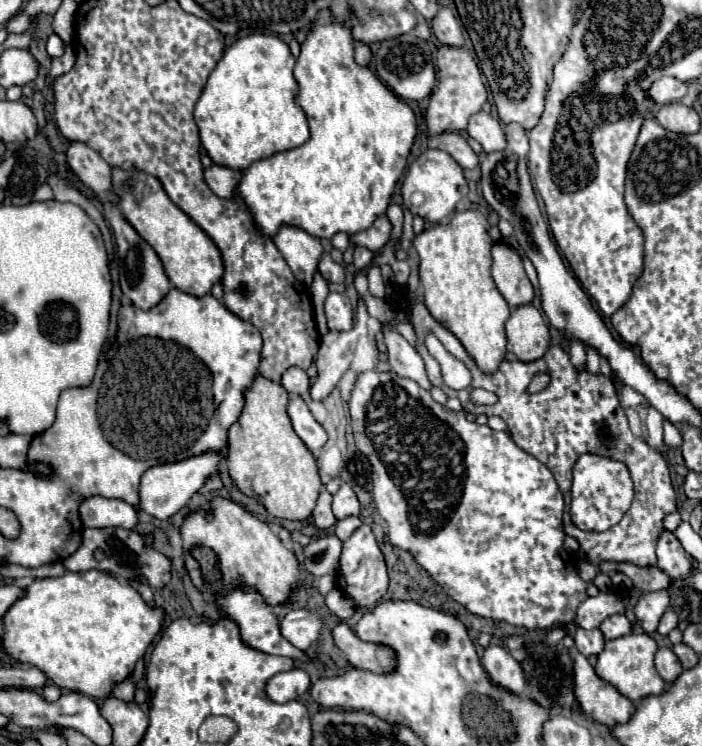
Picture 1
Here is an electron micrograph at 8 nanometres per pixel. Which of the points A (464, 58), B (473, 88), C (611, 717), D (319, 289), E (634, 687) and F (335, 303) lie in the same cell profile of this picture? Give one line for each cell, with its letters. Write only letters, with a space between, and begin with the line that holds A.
A B
C
D
E
F

